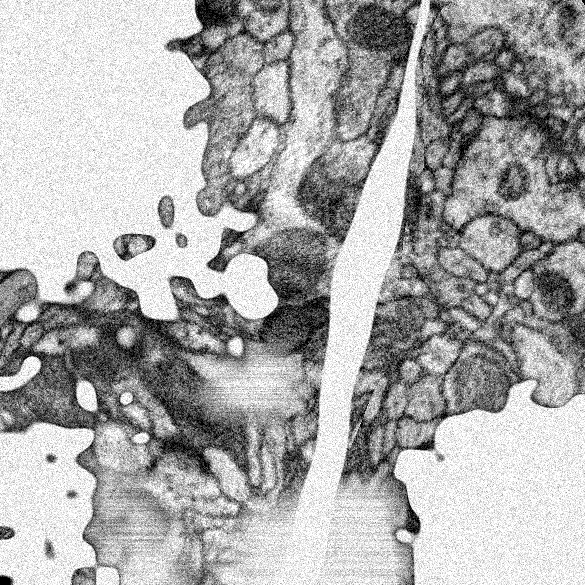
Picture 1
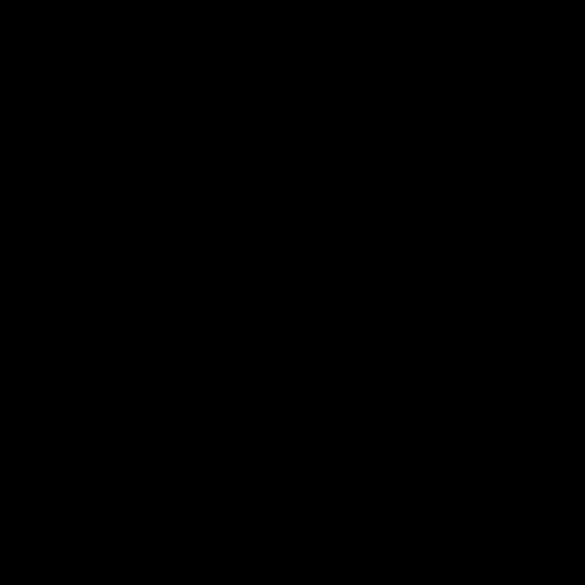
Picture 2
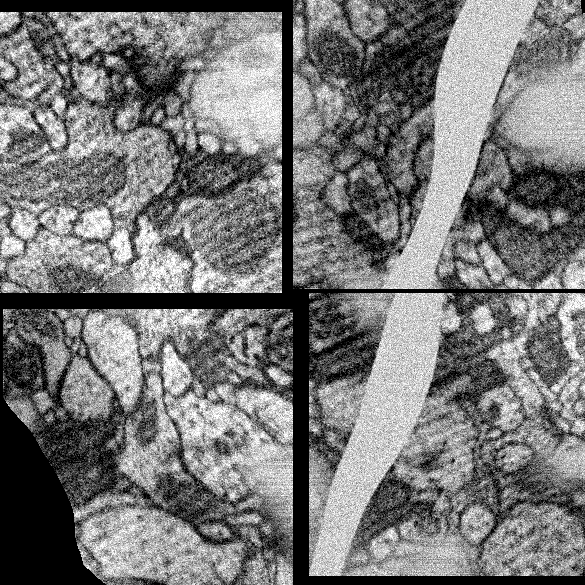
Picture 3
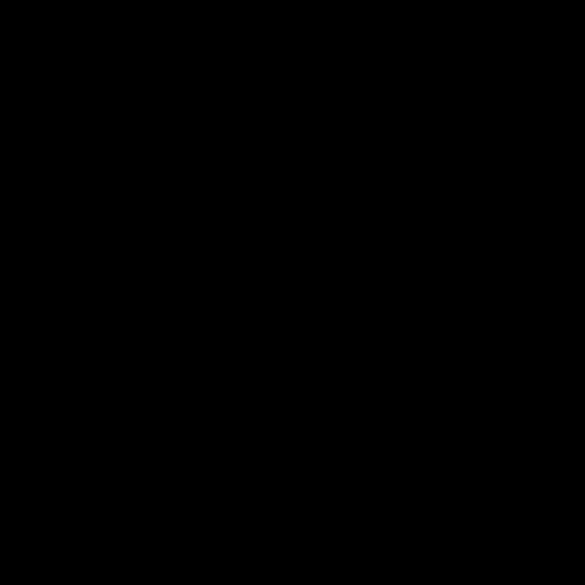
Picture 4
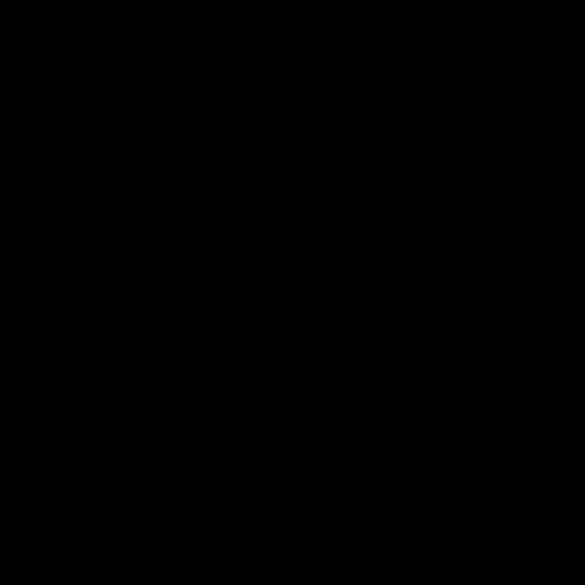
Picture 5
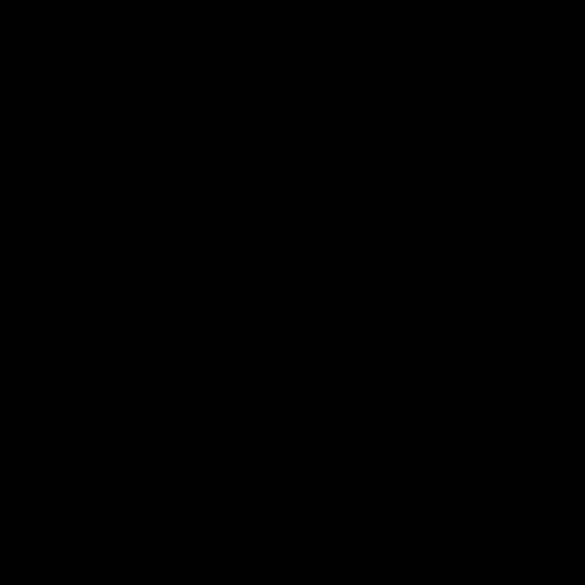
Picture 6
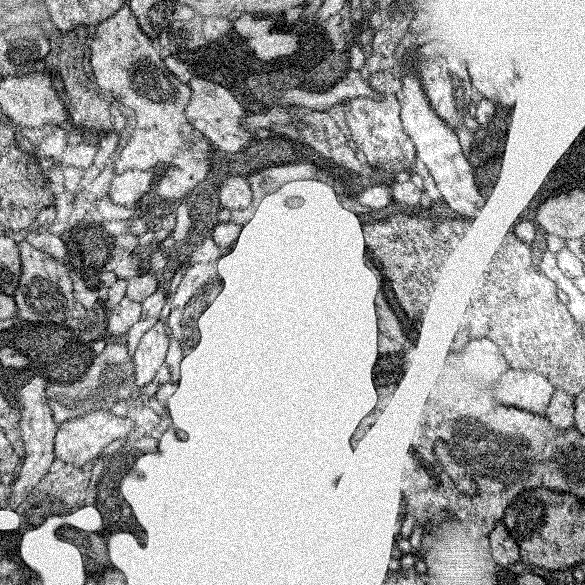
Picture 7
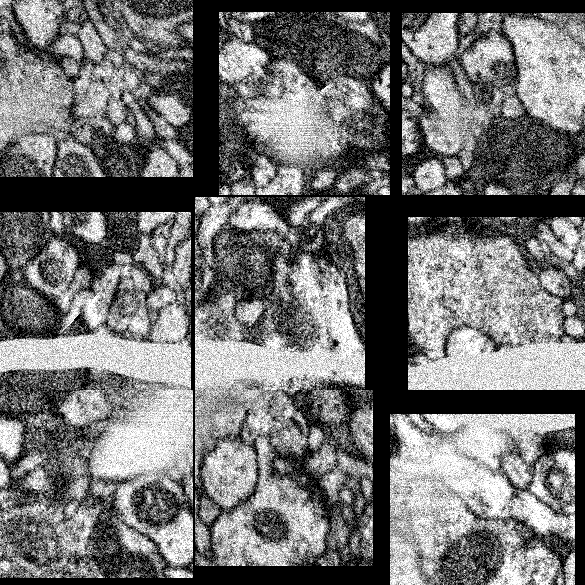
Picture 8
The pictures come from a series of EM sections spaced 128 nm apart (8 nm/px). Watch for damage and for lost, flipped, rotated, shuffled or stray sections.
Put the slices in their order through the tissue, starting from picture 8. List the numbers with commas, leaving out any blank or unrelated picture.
8, 1, 7, 3

